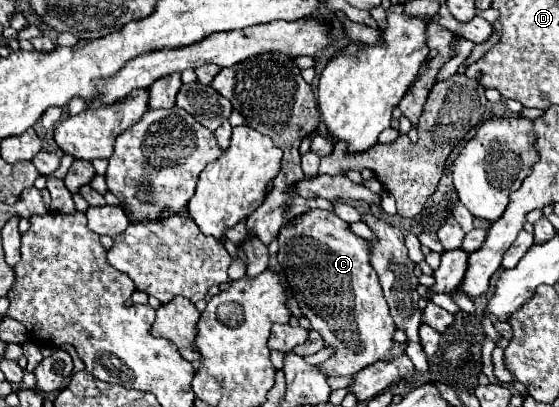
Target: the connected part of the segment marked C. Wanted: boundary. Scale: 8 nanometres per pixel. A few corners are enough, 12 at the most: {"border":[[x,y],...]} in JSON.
{"border":[[308,209],[278,263],[302,315],[352,377],[394,357],[370,243]]}

